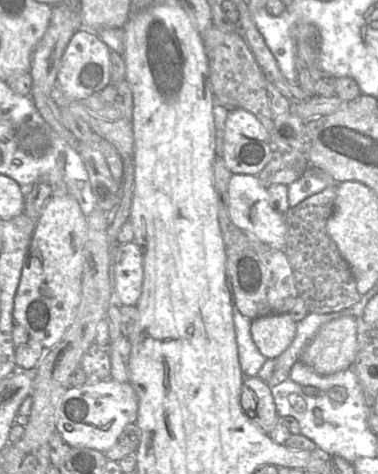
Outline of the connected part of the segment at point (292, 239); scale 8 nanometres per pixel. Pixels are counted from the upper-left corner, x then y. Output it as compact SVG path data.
M338 184L329 186L290 208L285 215L287 227L285 253L293 270L299 296L305 301L311 313L339 312L355 305L361 298L348 263L326 229L334 211L337 190Z

